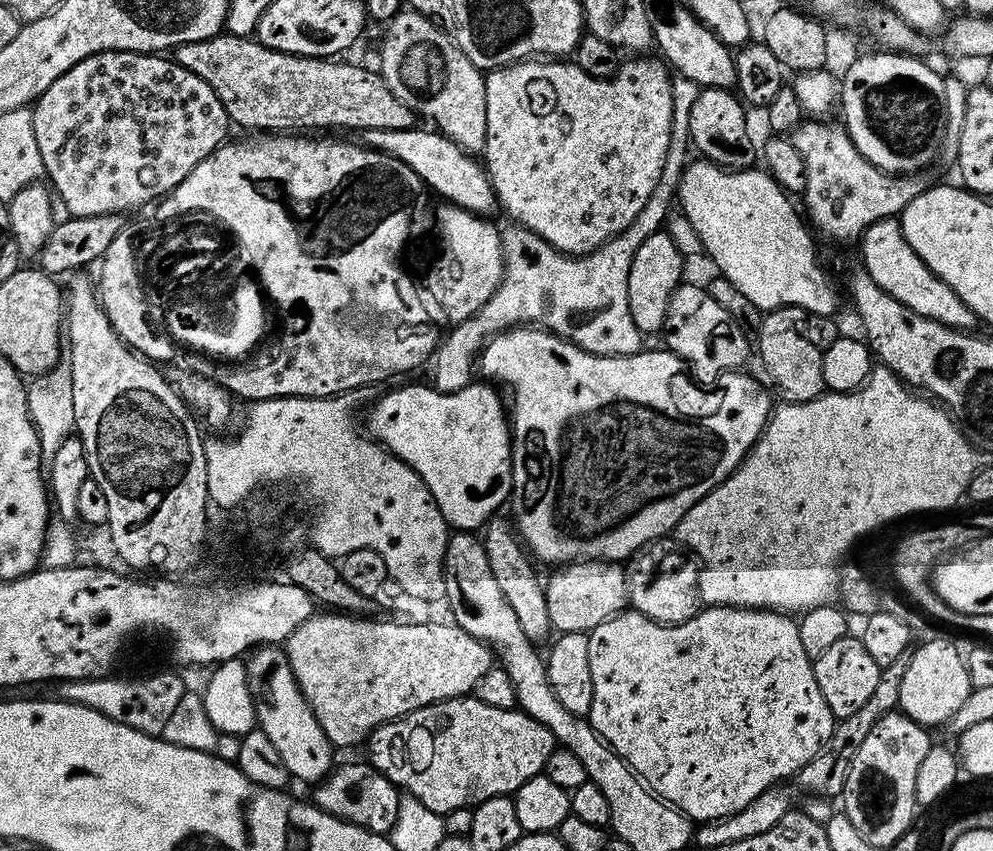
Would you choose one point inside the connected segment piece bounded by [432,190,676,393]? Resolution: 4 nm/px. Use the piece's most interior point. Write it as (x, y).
(585, 299)

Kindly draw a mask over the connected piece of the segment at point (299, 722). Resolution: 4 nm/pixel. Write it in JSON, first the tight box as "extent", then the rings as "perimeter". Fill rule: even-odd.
{"extent":[246,646,334,786],"perimeter":[[[280,646],[257,647],[247,657],[246,667],[259,731],[264,732],[274,750],[278,750],[289,777],[293,781],[305,780],[308,786],[323,780],[334,767],[334,745],[326,738],[308,699],[301,694],[287,651]]]}

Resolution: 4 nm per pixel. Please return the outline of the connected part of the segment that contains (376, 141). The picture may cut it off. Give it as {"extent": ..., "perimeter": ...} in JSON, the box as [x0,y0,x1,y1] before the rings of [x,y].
{"extent":[358,126,498,217],"perimeter":[[[419,126],[406,130],[362,128],[358,132],[358,140],[366,148],[385,152],[406,162],[406,166],[410,166],[410,170],[414,170],[418,178],[424,181],[431,191],[433,188],[438,195],[445,196],[443,199],[447,203],[454,204],[457,208],[465,208],[467,212],[472,212],[476,216],[491,217],[493,215],[491,212],[497,211],[498,201],[485,165],[475,155],[459,148],[453,140],[441,134],[439,130],[431,131],[427,132]]]}

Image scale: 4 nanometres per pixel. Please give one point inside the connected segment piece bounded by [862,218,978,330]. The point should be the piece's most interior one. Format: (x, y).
(890, 260)

